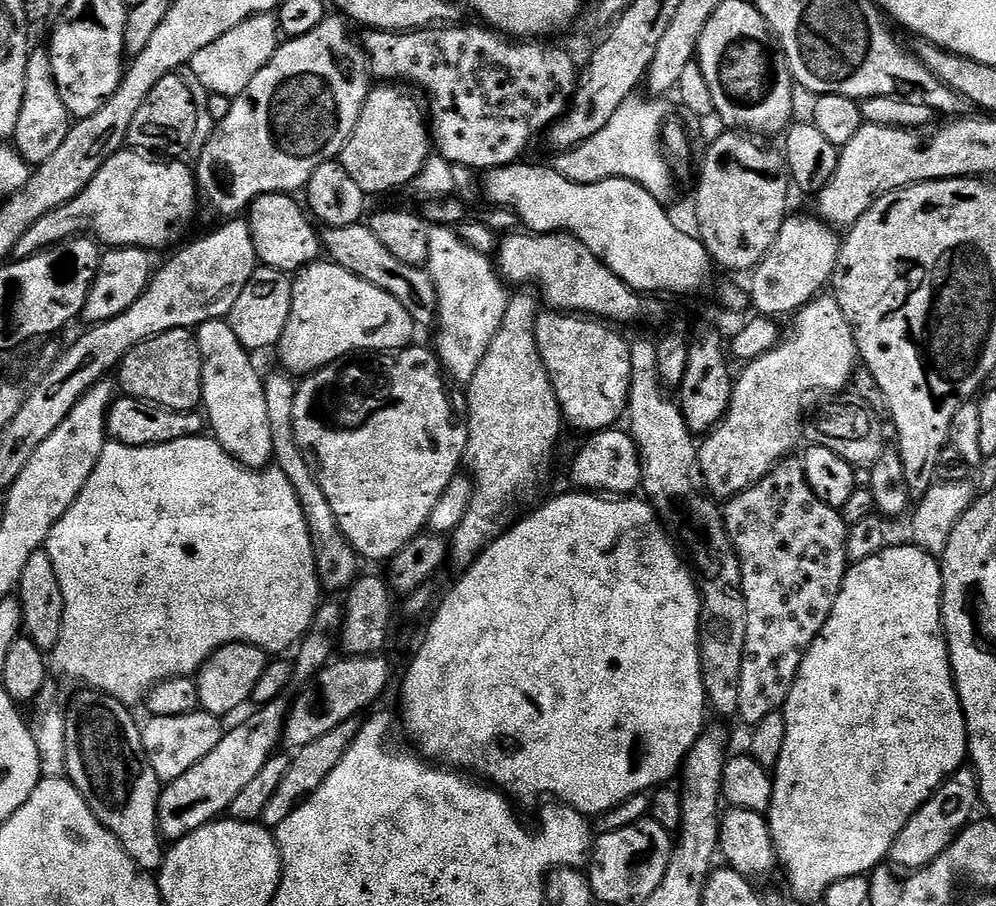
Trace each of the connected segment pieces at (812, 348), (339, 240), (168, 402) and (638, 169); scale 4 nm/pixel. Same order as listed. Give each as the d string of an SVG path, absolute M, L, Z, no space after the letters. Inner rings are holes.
M821 294L795 313L792 329L775 348L762 354L757 360L749 360L743 365L744 373L735 377L732 385L732 401L723 420L707 433L708 441L699 445L700 471L707 491L717 501L727 502L753 488L762 478L772 473L783 460L789 459L796 447L799 449L800 431L804 424L804 399L815 392L840 392L852 380L852 371L858 368L856 339L852 327L846 322L836 297Z
M361 222L354 226L338 226L337 228L325 227L322 232L322 248L327 259L333 264L342 266L350 274L386 290L388 296L398 298L402 306L410 314L413 325L435 325L438 320L436 291L434 282L428 277L424 268L406 266L374 238L374 234L368 229L367 223Z
M189 329L158 334L130 349L118 367L119 387L125 397L147 400L174 410L191 412L202 400L202 358L195 335Z
M633 98L622 102L614 118L610 118L610 122L606 122L598 134L591 136L585 144L557 155L560 157L554 161L556 171L579 184L602 182L606 178L626 178L650 190L654 198L668 202L676 192L676 184L672 181L673 165L662 147L666 117L659 99L647 99Z

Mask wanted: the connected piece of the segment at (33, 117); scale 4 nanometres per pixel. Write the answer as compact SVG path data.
M33 47L28 55L26 70L26 94L22 102L22 114L18 129L18 151L29 166L38 166L42 162L50 162L50 158L66 142L66 134L72 129L73 121L66 110L66 102L62 102L62 94L58 94L58 82L54 78L54 66L47 47Z

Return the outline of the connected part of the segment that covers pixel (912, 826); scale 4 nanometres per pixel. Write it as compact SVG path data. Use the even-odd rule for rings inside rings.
M971 767L959 768L956 773L947 780L944 785L931 796L926 803L906 822L906 826L894 838L890 860L897 869L919 870L930 866L937 860L947 848L954 843L957 836L973 823L980 802L980 783L975 771Z

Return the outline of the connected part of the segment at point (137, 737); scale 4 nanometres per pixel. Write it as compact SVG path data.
M80 690L64 716L66 776L132 861L144 872L156 874L164 865L166 851L158 826L162 785L146 758L141 725L132 712L129 705L104 692Z

